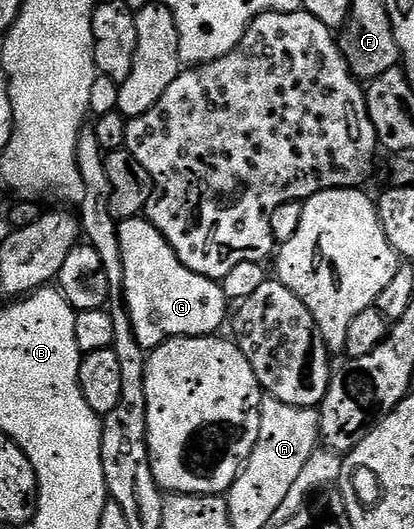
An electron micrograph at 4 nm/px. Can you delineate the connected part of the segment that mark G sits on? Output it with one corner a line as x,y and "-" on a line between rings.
145,217
124,218
118,223
120,256
124,268
122,296
136,332
146,351
156,349
170,338
204,338
219,333
226,318
228,300
213,278
192,272
172,252
168,240

